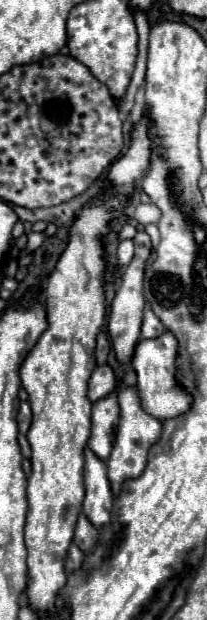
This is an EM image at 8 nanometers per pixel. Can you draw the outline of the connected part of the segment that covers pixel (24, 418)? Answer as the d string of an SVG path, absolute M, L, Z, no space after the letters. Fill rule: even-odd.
M21 401L17 423L19 423L19 433L25 435L27 429L29 429L29 425L31 425L31 409L29 409L29 403L27 401Z

